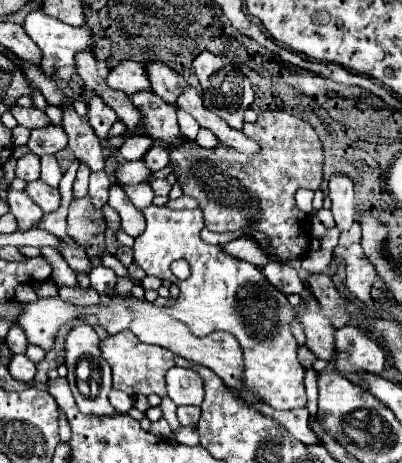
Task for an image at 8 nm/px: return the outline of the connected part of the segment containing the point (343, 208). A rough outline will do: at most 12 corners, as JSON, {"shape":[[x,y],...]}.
{"shape":[[347,176],[329,182],[331,214],[343,232],[355,222],[355,192]]}

